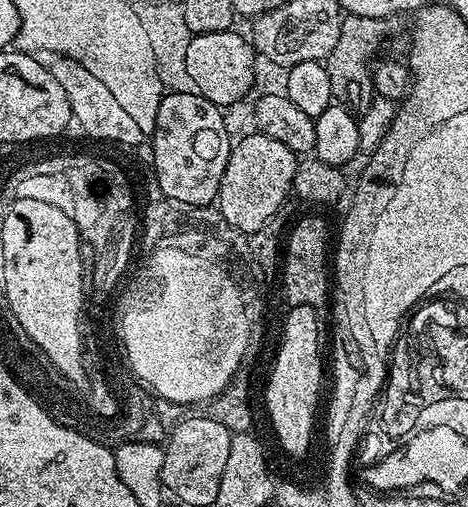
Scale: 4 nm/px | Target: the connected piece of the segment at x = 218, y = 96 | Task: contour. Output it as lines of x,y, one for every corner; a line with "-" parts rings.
237,30
216,32
215,34
190,35
183,52
186,72
197,94
207,98
217,107
225,110
230,104
246,99
253,88
257,76
259,56
246,37

